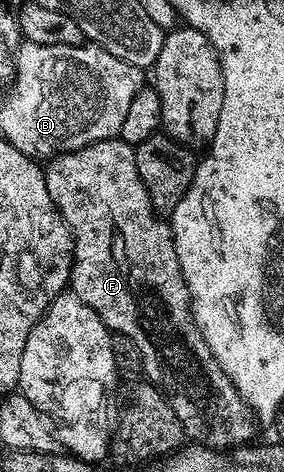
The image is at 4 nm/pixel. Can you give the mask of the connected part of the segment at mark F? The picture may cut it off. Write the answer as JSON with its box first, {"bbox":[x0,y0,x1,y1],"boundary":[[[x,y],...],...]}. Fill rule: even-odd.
{"bbox":[45,137,256,449],"boundary":[[[121,137],[102,139],[99,143],[91,143],[88,147],[81,147],[75,151],[66,151],[63,155],[56,155],[45,164],[48,197],[52,197],[56,209],[62,215],[62,220],[70,226],[70,233],[74,236],[74,263],[70,267],[69,290],[73,291],[76,297],[80,297],[80,301],[84,301],[84,305],[88,305],[88,309],[92,309],[97,313],[104,321],[104,325],[109,327],[115,336],[123,335],[138,350],[138,355],[142,358],[142,367],[146,370],[144,372],[145,378],[163,391],[166,395],[166,400],[172,405],[176,417],[180,417],[180,425],[183,432],[189,438],[191,435],[194,438],[191,440],[195,444],[215,449],[233,449],[249,444],[253,440],[250,438],[254,435],[254,427],[256,428],[254,410],[240,397],[236,385],[232,385],[232,381],[226,376],[224,369],[220,369],[212,349],[208,349],[208,345],[196,325],[194,310],[190,307],[188,285],[184,281],[184,273],[180,269],[180,261],[176,257],[174,234],[169,222],[160,217],[158,212],[154,210],[152,201],[148,197],[148,189],[144,189],[144,181],[140,181],[140,173],[136,169],[134,148],[135,144],[126,143]]]}

